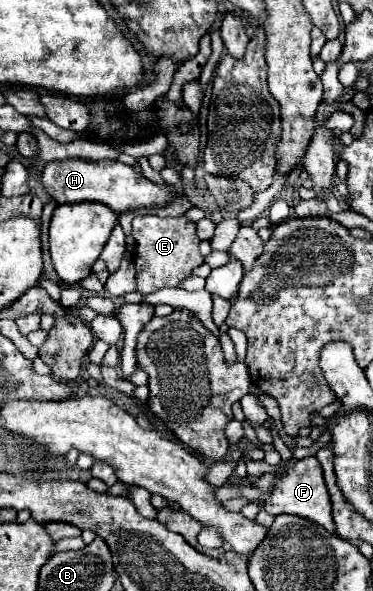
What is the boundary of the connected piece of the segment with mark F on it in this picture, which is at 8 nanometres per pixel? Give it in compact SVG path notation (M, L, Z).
M317 457L299 459L291 467L287 467L287 471L275 483L271 495L263 501L261 507L271 515L291 513L291 515L307 517L307 519L323 525L327 531L335 533L335 523L333 523L333 517L331 517L331 501L329 501L329 493L327 493L327 487L325 487L325 481L323 481L323 471L321 471Z

